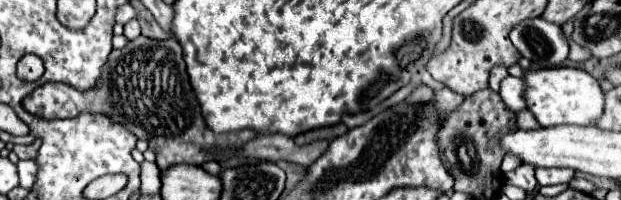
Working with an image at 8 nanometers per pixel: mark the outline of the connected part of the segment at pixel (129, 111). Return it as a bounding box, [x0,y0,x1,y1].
[24,37,256,171]

